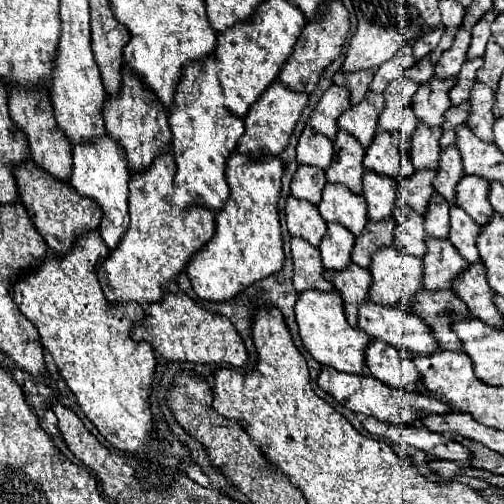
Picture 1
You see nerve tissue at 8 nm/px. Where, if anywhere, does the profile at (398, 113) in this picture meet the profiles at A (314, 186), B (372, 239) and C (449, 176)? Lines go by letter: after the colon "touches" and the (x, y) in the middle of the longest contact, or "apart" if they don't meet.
A: apart
B: apart
C: apart

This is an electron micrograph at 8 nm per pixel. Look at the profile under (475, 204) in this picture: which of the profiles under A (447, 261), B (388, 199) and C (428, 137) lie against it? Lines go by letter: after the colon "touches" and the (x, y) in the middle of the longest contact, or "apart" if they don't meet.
A: apart
B: apart
C: apart

